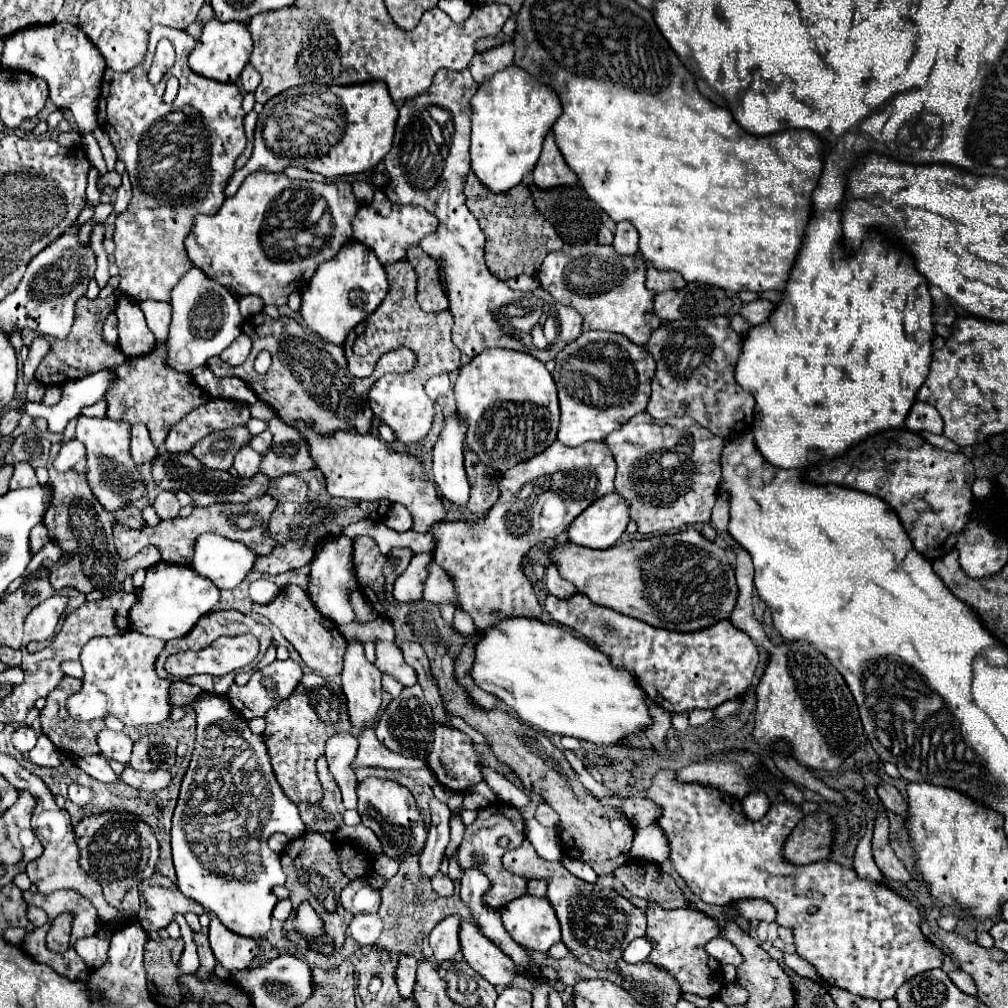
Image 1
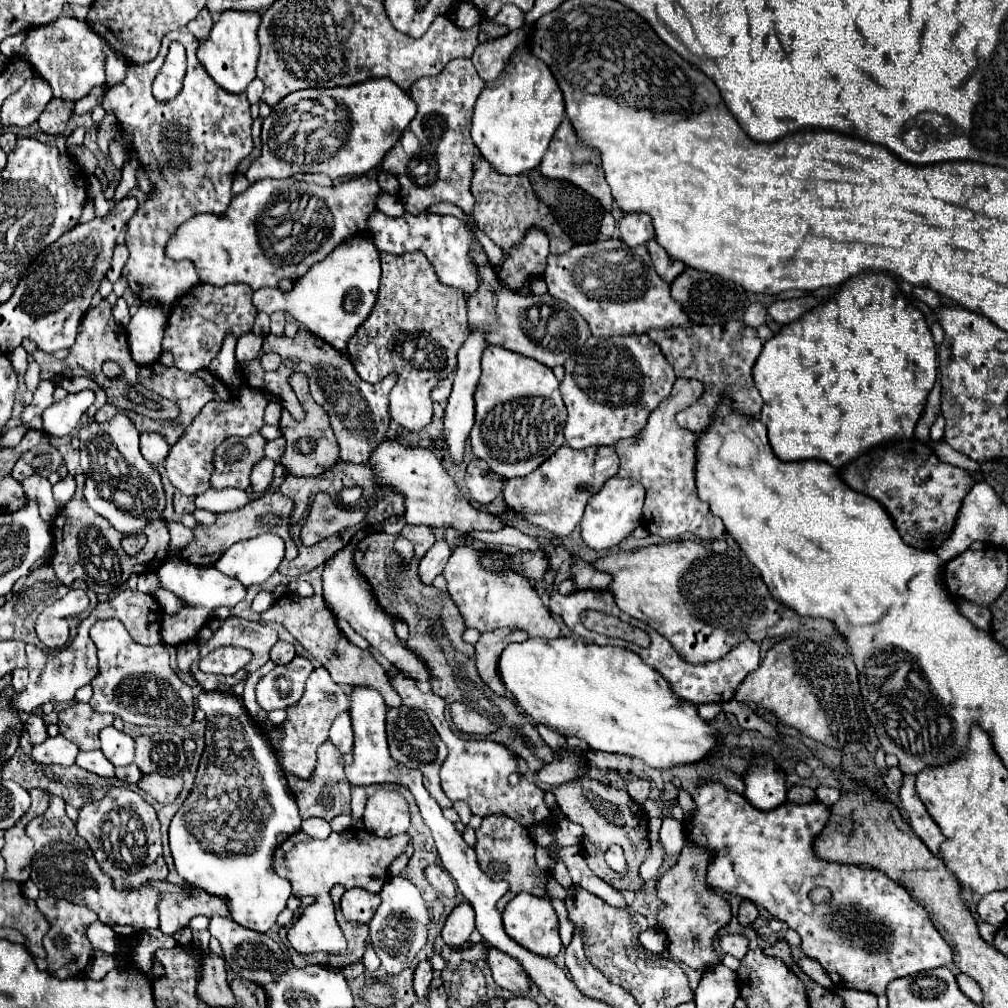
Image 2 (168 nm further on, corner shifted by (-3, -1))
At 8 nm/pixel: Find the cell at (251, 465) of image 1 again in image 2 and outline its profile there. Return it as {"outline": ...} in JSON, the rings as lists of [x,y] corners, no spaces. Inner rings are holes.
{"outline":[[[263,459],[255,465],[255,471],[251,473],[251,487],[255,493],[263,495],[269,491],[273,481],[273,467],[275,467],[275,461],[271,459]]]}

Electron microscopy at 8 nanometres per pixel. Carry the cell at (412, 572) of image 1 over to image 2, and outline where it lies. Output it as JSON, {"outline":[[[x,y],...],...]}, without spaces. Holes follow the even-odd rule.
{"outline":[[[437,541],[421,559],[419,565],[419,575],[423,583],[433,583],[433,579],[443,573],[443,567],[447,563],[447,559],[451,557],[451,547],[447,545],[447,541]]]}

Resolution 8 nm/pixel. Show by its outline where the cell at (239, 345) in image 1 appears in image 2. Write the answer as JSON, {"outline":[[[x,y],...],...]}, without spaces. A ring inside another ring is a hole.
{"outline":[[[247,333],[243,337],[237,339],[237,361],[239,363],[249,363],[253,359],[257,359],[261,355],[261,347],[263,347],[263,337],[255,335],[255,333]]]}

